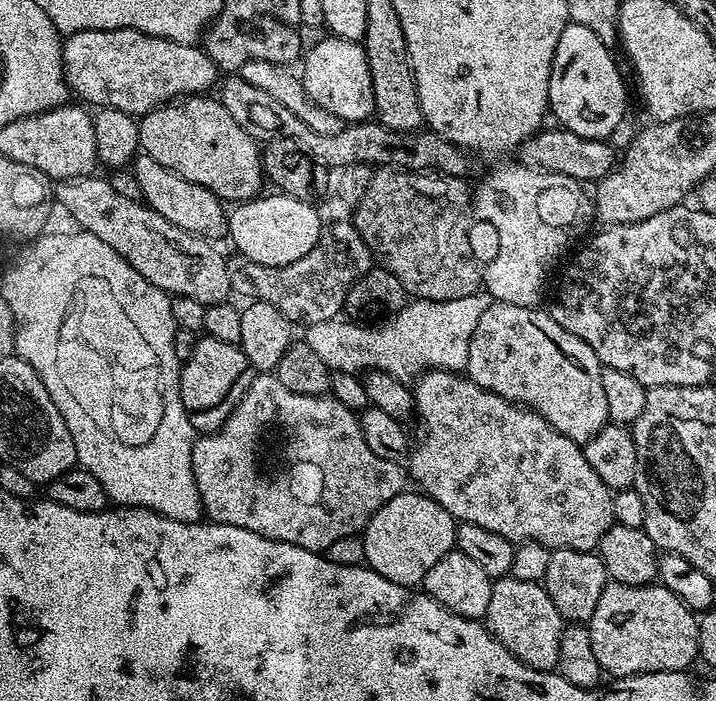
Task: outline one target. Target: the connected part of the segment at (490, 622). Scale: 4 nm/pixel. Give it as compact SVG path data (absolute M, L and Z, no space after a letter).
M510 574L499 577L490 590L490 606L486 606L482 623L495 640L502 642L502 646L526 666L543 672L556 668L558 645L562 643L566 621L558 614L558 606L554 606L543 583L522 582L522 578Z

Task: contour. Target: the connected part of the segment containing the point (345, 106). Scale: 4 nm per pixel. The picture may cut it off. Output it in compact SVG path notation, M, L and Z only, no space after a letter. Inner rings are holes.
M331 34L325 35L325 37L325 40L318 41L309 52L307 49L306 55L303 57L302 81L306 94L318 106L347 122L367 121L375 113L376 103L374 102L374 82L370 78L370 66L366 62L363 43L355 40L343 40Z

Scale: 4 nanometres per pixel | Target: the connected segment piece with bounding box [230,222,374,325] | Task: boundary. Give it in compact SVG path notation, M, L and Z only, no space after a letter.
M355 223L332 224L323 229L319 242L306 254L306 258L298 258L298 262L290 262L290 266L262 266L258 262L241 259L240 264L233 263L232 291L238 297L248 296L249 301L261 300L270 302L293 322L304 319L305 325L327 320L335 320L341 315L346 294L350 286L362 274L369 272L374 266L374 257L366 246L362 234L358 234Z

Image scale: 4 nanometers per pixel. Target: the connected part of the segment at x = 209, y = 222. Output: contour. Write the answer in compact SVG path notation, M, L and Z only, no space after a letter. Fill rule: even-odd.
M143 154L137 155L130 165L130 171L138 180L138 190L143 203L153 208L166 222L174 222L182 230L194 233L195 236L213 238L223 237L226 232L225 205L206 186L198 186L178 174L174 170L166 170L166 166L158 166L154 158Z

